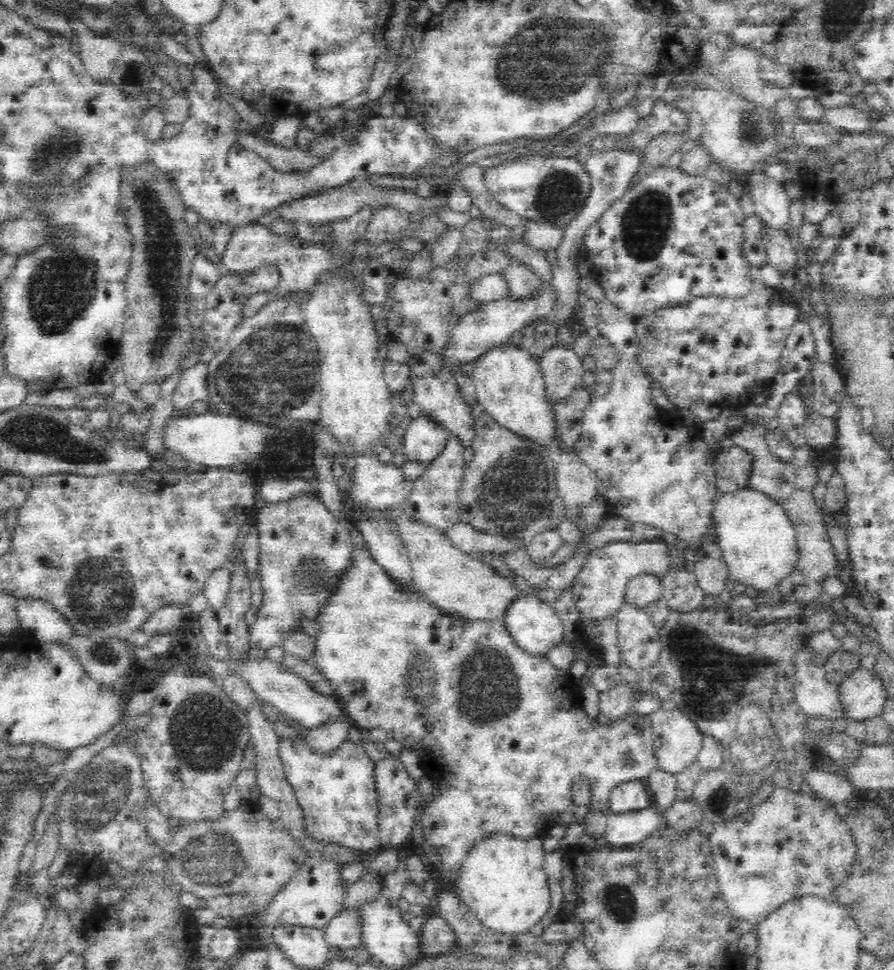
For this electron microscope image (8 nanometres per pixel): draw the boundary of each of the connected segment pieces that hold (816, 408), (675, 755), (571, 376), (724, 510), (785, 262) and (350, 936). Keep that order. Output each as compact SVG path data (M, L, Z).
M820 358L811 364L809 372L812 374L811 389L814 390L811 411L827 419L836 418L844 393L842 377L831 362Z
M668 705L650 713L649 719L658 769L676 773L696 761L703 733L679 707Z
M556 346L537 356L544 381L544 397L548 406L566 400L576 389L582 388L586 374L583 357L573 347Z
M747 486L717 496L712 510L712 522L716 530L718 546L721 550L722 562L726 565L729 579L757 589L772 587L778 578L787 575L796 560L794 552L795 533L783 507L774 502L770 494L750 489Z
M761 221L760 236L767 262L776 264L780 270L785 272L794 271L797 257L784 231L776 230Z
M346 910L334 915L324 926L324 945L329 953L334 949L352 949L359 947L359 932L355 930L354 911Z

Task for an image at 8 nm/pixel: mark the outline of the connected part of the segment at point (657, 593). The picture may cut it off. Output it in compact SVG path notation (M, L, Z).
M638 572L629 580L625 600L640 607L663 597L664 585L657 572Z

